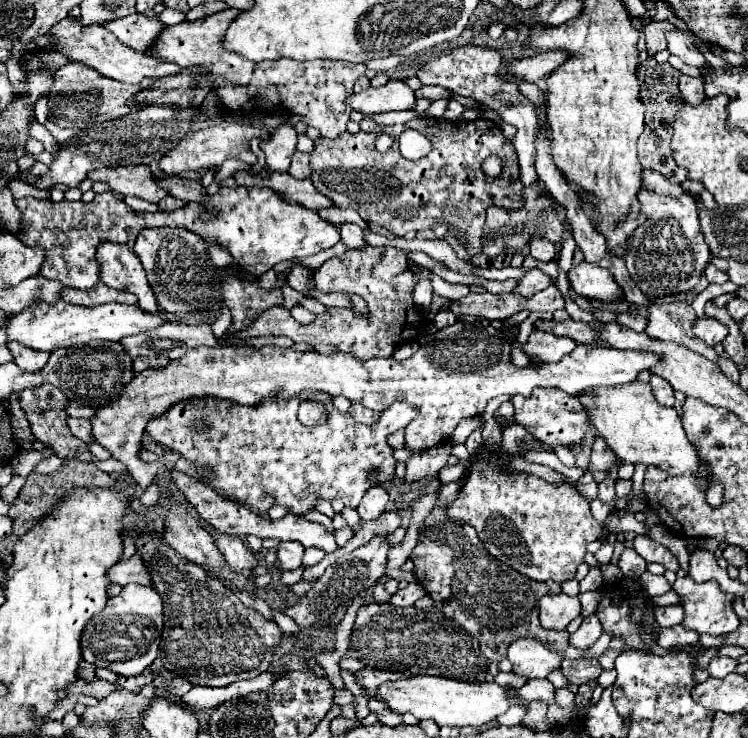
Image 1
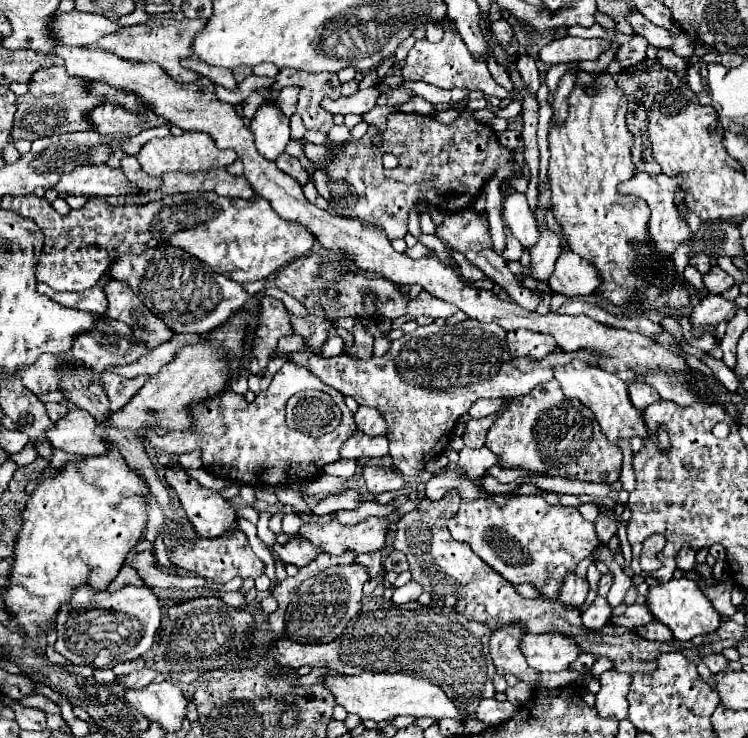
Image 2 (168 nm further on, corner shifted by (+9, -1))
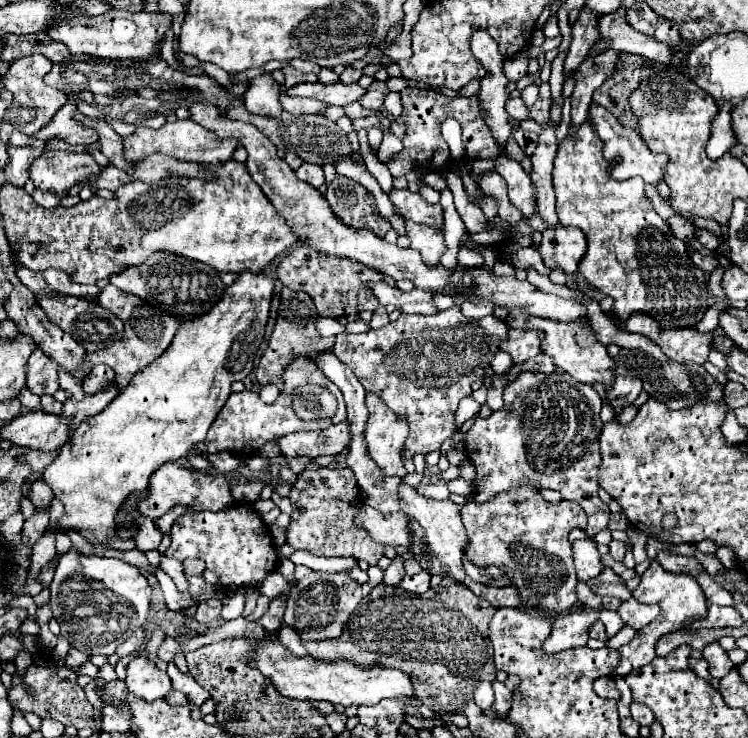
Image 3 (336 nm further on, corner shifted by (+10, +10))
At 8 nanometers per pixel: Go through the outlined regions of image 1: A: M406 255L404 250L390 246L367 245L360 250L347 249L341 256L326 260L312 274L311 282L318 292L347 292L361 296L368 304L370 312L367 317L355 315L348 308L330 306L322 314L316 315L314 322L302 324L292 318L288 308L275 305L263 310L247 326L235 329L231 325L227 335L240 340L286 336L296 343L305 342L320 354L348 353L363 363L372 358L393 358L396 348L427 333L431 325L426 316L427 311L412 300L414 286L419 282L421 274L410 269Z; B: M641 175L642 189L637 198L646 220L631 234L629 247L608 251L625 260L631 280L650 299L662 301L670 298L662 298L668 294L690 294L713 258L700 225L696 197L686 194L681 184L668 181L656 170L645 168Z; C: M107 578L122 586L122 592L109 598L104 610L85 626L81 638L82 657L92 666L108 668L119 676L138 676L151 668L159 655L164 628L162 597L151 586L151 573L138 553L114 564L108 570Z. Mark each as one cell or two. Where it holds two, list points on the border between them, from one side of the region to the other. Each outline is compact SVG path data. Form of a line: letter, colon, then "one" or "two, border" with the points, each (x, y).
A: one
B: two, border (642, 187), (671, 197), (685, 194)
C: two, border (150, 586), (130, 582), (123, 587)

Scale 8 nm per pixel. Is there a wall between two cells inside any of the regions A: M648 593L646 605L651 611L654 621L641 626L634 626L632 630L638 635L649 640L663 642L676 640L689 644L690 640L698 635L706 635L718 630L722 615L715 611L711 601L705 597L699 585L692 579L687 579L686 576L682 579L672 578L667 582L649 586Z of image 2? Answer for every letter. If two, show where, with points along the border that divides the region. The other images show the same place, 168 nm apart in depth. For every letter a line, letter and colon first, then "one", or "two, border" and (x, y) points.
A: two, border (654, 620), (663, 622), (668, 627), (671, 631), (672, 639)

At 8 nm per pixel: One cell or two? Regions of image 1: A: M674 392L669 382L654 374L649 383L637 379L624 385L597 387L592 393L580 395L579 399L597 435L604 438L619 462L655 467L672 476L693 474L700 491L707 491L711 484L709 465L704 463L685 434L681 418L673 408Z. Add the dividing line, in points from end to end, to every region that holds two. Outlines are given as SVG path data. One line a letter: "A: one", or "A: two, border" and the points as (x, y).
A: two, border (649, 382), (655, 399), (662, 405), (672, 407)

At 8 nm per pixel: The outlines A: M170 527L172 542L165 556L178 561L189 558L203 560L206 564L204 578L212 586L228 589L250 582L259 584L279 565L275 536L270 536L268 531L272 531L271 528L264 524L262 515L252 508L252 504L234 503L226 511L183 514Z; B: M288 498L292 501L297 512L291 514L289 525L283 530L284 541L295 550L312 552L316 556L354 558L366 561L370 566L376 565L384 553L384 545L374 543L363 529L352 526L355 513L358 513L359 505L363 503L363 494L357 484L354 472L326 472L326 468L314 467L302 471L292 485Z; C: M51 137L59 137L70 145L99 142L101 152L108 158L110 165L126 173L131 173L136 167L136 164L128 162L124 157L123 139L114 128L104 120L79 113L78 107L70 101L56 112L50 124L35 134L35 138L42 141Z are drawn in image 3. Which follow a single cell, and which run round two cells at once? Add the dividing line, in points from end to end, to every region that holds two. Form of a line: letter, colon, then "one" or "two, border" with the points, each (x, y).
A: one
B: one
C: two, border (78, 113), (74, 116), (87, 126), (92, 127), (97, 132), (99, 141)

